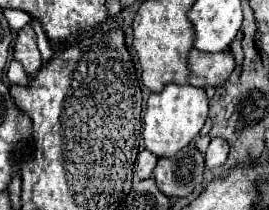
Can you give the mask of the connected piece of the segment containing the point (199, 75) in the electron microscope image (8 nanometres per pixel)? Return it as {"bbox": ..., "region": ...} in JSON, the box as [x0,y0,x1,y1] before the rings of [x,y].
{"bbox":[188,49,234,87],"region":[[[192,49],[188,53],[190,65],[190,85],[194,87],[218,87],[222,85],[234,69],[234,57],[230,51],[204,53]]]}

